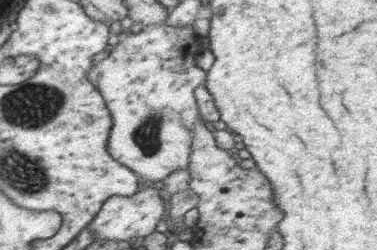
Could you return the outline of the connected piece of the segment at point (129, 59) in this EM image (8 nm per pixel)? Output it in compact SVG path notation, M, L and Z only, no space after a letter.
M166 21L161 24L148 24L144 25L138 33L123 34L120 38L120 42L114 46L114 50L110 52L108 58L104 58L104 62L92 66L92 70L88 72L88 78L94 82L94 86L98 86L101 96L106 100L108 104L108 110L112 114L112 130L110 130L110 138L108 138L108 150L110 150L110 156L114 160L118 160L120 164L128 166L136 175L138 179L146 180L146 185L153 185L154 183L165 181L166 177L172 175L176 171L182 171L183 168L189 168L189 156L192 146L193 128L198 123L205 123L200 117L200 111L198 111L198 102L194 96L194 90L197 86L205 85L206 78L208 78L208 72L198 68L195 58L203 51L202 44L200 44L200 37L197 36L191 26L169 26Z

